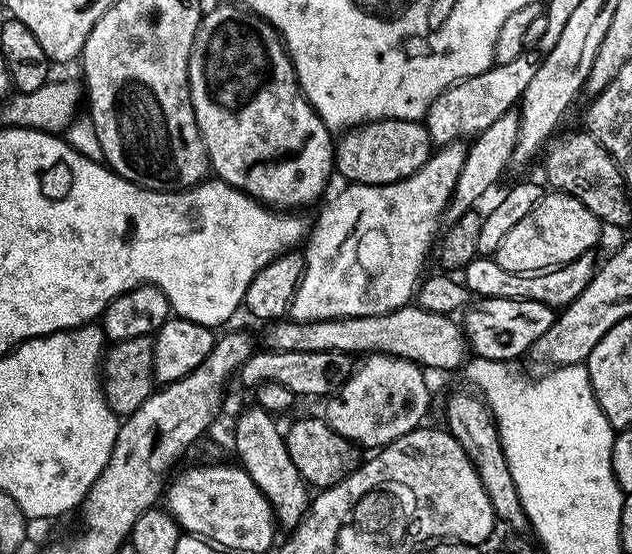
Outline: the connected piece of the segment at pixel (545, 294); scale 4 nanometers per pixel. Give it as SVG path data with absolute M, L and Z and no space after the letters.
M589 252L569 263L556 265L554 269L545 269L541 273L505 271L505 267L497 264L494 257L478 256L468 263L466 269L462 270L461 280L468 291L479 299L485 297L489 299L533 299L537 303L545 303L553 310L561 311L569 303L573 303L573 299L577 299L577 295L581 295L585 287L589 287L597 268L595 256L594 252Z

